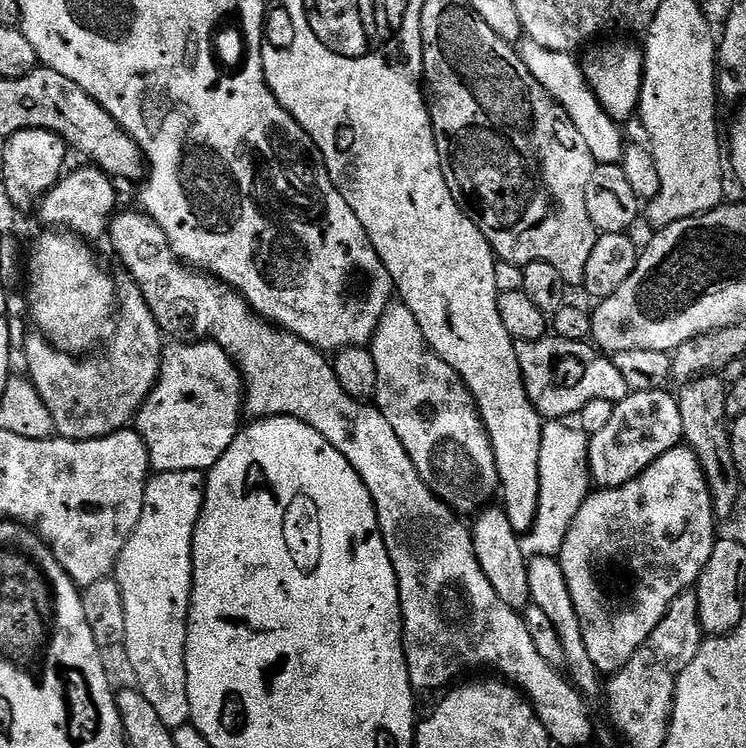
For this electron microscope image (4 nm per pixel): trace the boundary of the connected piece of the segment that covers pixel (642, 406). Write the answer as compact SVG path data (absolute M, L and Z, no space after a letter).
M662 386L640 390L615 405L613 416L603 430L604 462L613 485L625 484L644 472L658 457L677 447L683 440L686 418L681 402Z

